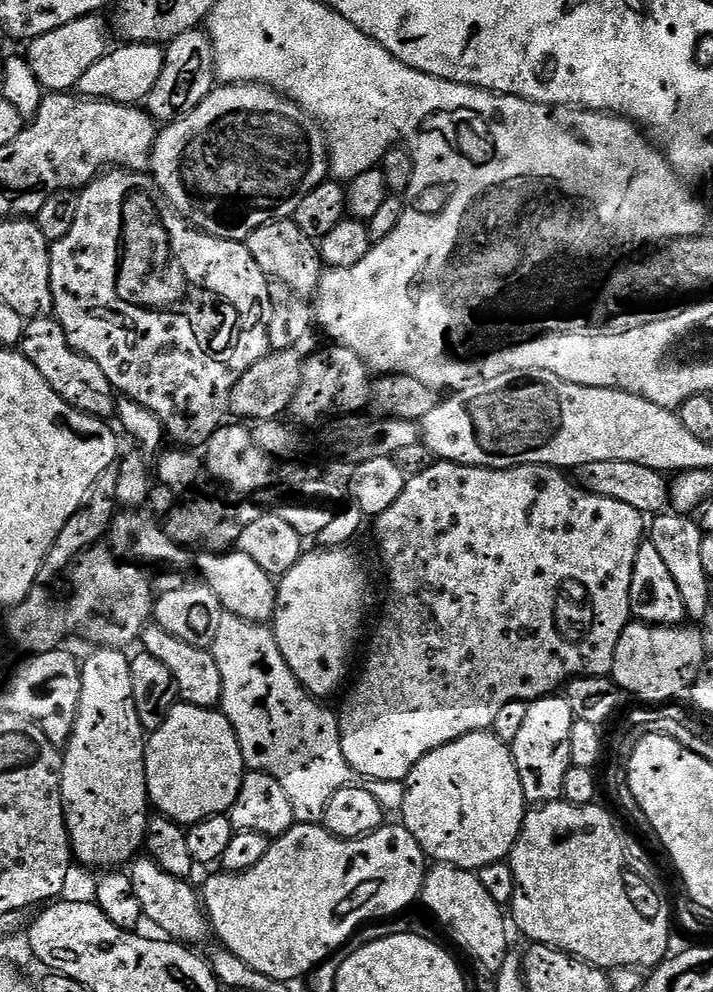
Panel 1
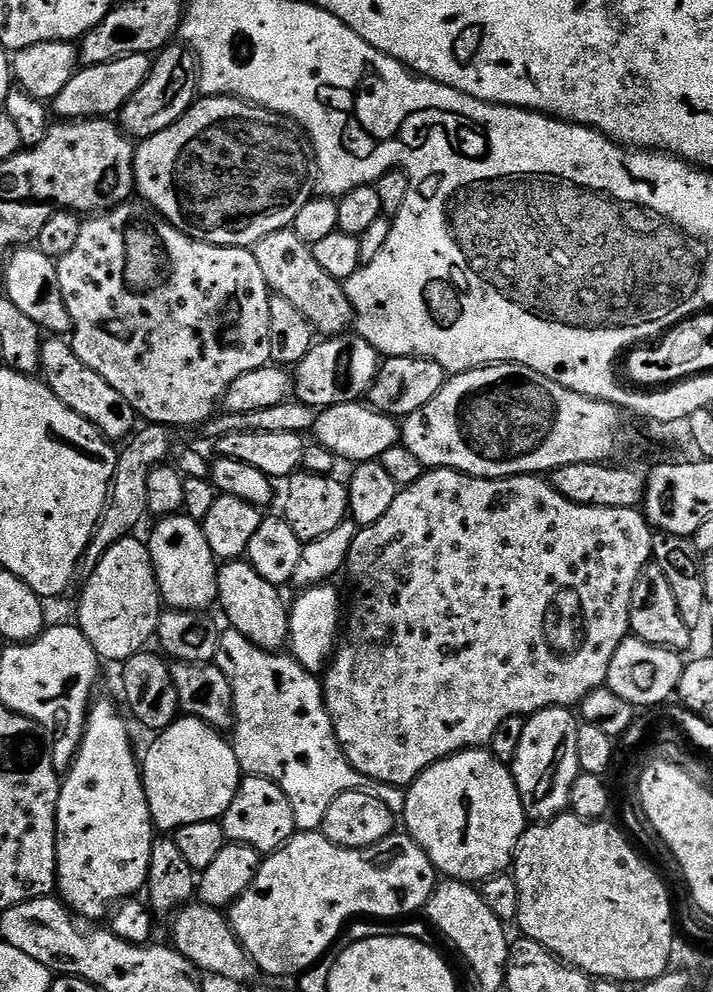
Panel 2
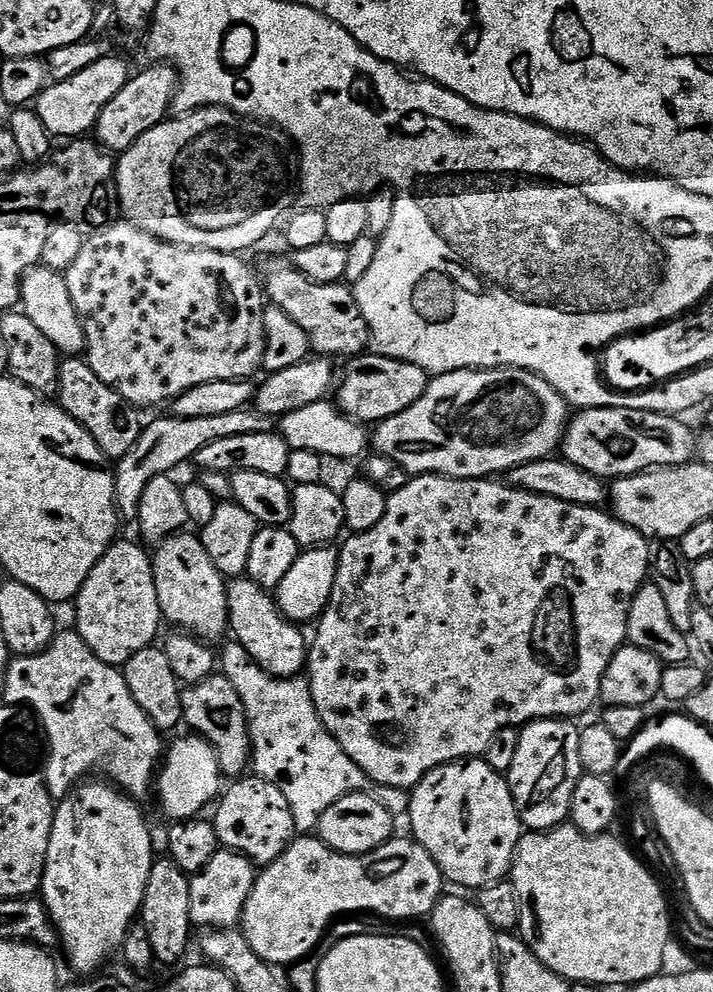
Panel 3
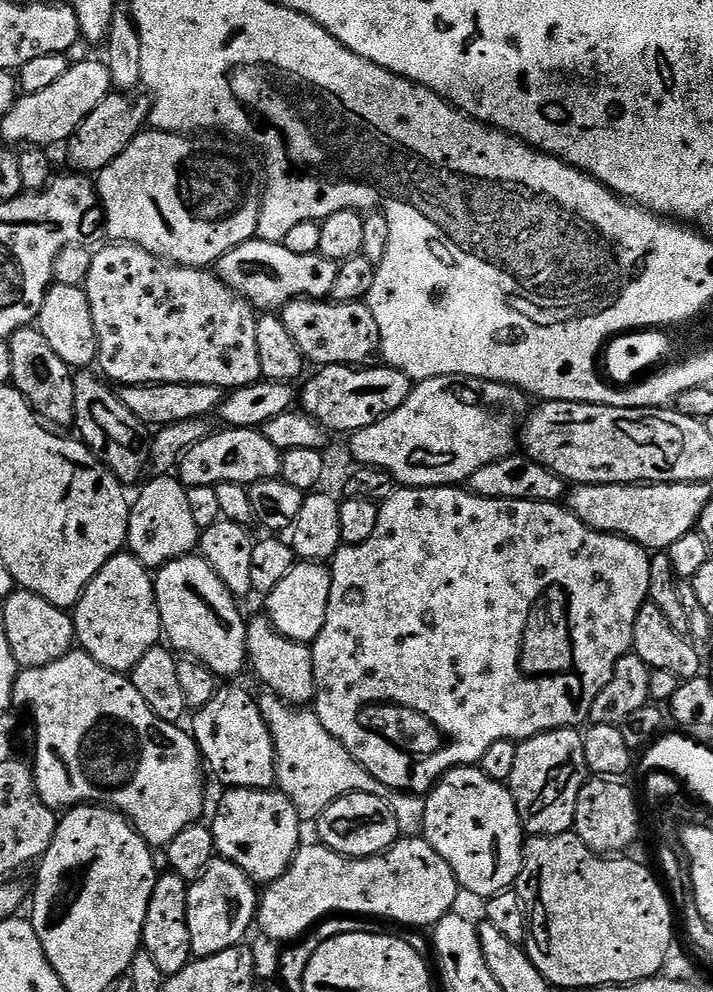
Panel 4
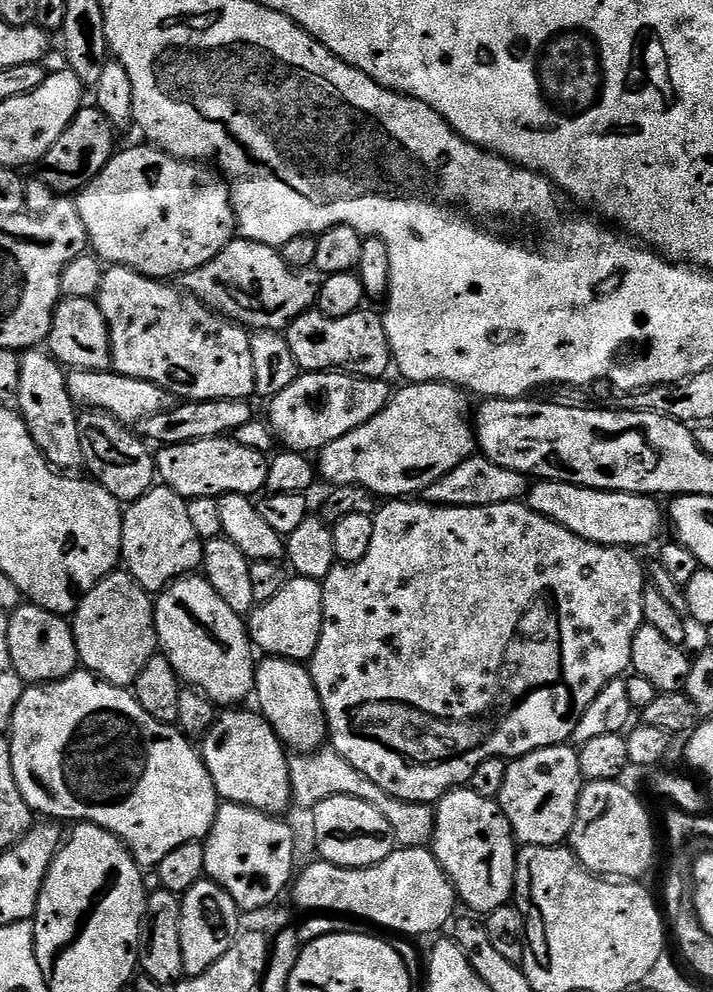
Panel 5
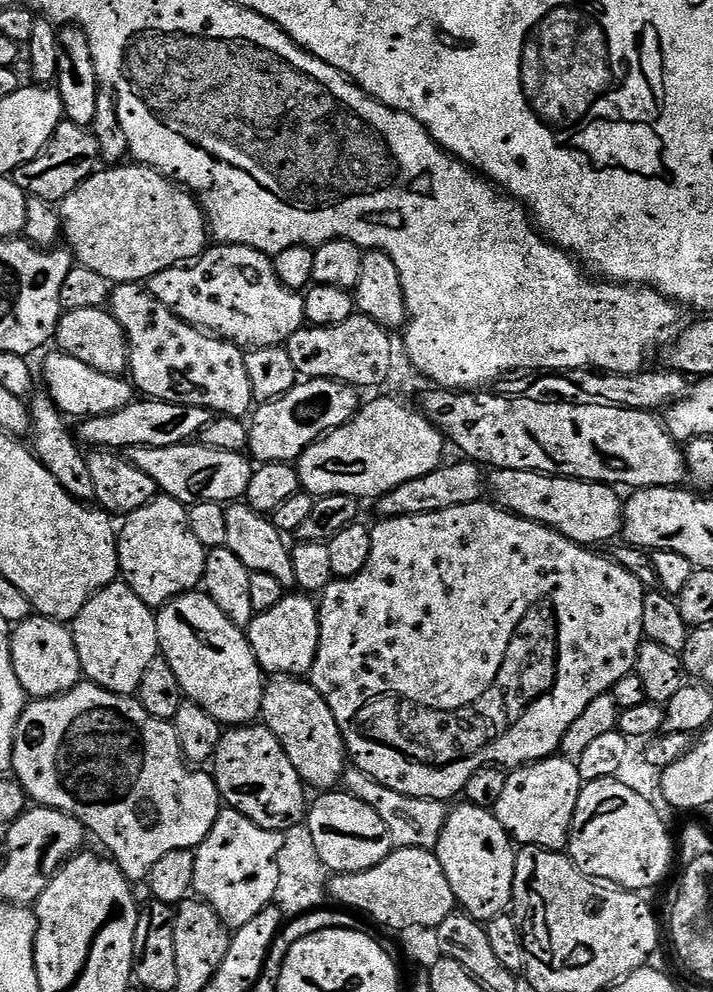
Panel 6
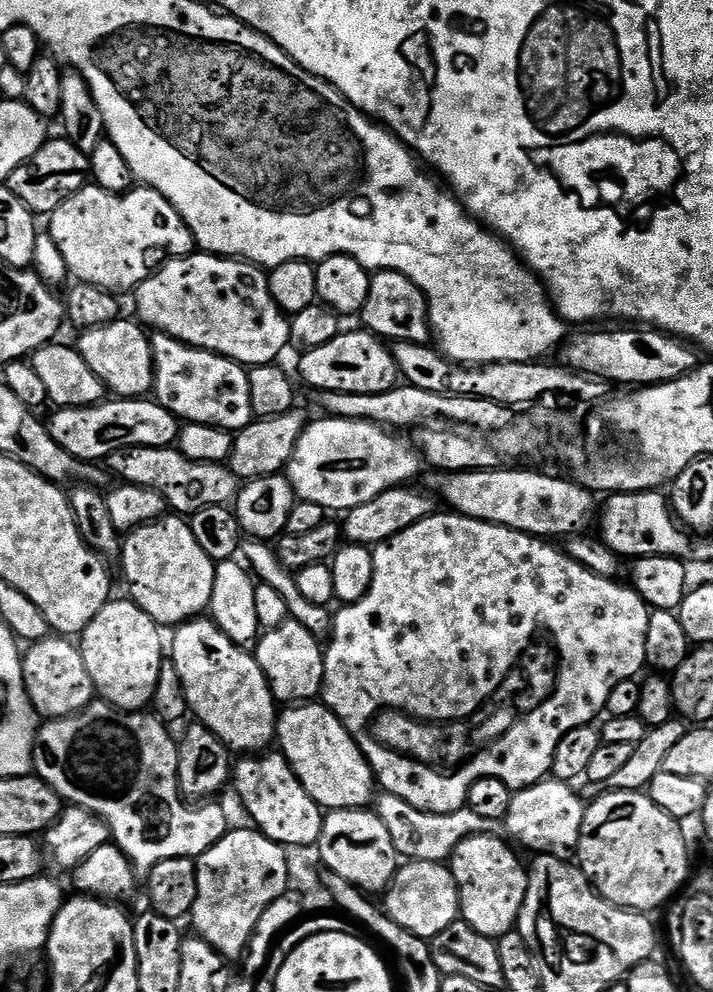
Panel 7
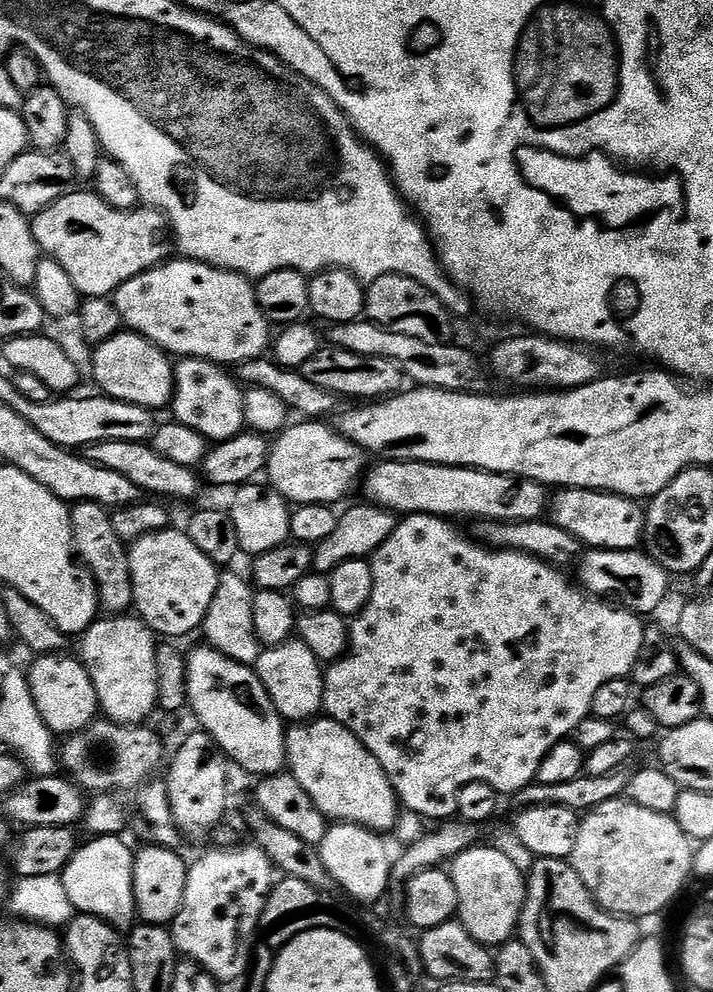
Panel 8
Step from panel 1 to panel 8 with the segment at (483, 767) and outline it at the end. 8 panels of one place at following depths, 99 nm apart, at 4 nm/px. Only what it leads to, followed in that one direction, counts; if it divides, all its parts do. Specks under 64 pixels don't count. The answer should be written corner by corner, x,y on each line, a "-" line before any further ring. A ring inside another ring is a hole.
493,846
480,847
466,849
450,864
450,875
458,890
458,919
478,942
499,946
517,935
524,909
526,876

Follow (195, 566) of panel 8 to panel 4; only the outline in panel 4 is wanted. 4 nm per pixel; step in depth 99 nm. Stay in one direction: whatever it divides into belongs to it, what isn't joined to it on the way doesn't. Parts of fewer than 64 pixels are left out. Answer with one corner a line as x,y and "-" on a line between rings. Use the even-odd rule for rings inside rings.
156,474
151,477
153,480
140,492
140,497
135,497
131,505
132,513
128,523
128,542
127,551
138,562
142,562
144,567
149,570
158,570
163,564
174,562
183,556
193,555
197,551
200,543
202,529
194,523
192,511
190,511
190,498
188,489
180,483
179,479
172,474

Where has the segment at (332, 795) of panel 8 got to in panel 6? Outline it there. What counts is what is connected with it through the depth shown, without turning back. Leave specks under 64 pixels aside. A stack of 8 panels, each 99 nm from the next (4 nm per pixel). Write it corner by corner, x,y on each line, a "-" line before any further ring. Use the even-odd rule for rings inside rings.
295,676
269,679
264,685
260,716
278,742
282,742
286,758
290,758
294,770
298,770
309,789
332,790
343,781
350,764
344,736
330,706
326,706
326,698
322,698
322,694
318,694
316,687
307,679

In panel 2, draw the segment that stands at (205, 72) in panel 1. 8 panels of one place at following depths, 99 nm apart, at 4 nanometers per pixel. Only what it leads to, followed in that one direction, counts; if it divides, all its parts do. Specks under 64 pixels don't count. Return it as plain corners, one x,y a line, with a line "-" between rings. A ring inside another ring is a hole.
173,42
160,49
152,60
152,69
138,90
124,103
118,113
118,123
133,141
150,139
154,134
174,126
186,114
198,96
198,61
191,49
180,42

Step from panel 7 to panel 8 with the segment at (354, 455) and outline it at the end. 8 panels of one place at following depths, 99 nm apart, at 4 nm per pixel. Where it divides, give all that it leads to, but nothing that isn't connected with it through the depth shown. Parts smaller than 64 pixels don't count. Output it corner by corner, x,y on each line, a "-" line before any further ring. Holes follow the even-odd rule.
296,422
284,429
275,437
268,454
268,467
266,480
271,487
276,488
284,495
284,499
293,505
301,504
327,504
339,505
339,500
344,500
352,492
352,487
361,483
366,472
366,453
354,442
341,436
335,427
324,422

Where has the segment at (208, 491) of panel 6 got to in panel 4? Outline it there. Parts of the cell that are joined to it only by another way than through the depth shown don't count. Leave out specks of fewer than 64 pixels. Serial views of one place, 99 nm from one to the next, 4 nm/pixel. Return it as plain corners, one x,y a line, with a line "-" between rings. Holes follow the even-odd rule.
229,428
213,431
202,442
190,446
182,454
178,465
178,479
185,488
236,483
251,486
263,480
274,480
280,475
282,453
267,441
260,428

